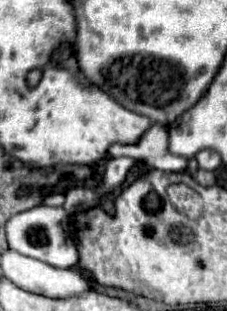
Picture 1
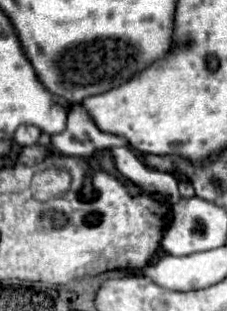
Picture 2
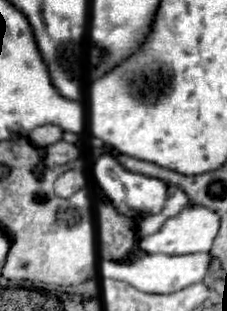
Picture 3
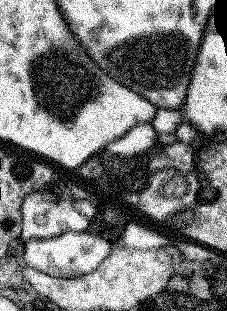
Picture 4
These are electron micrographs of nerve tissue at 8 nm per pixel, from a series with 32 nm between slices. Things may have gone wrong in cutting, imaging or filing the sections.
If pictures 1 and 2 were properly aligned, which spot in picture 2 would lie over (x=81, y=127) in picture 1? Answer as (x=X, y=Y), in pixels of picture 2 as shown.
(x=155, y=119)

